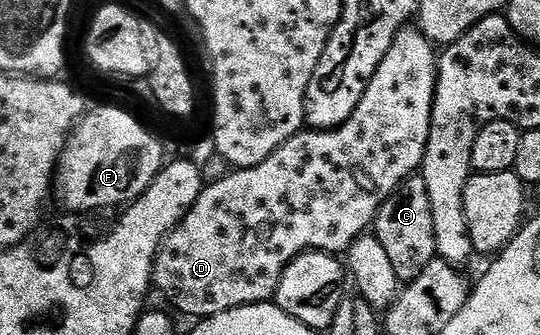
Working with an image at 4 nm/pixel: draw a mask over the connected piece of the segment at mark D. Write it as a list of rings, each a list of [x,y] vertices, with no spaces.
[[[417,27],[400,30],[392,47],[388,47],[388,55],[384,55],[380,67],[376,67],[376,75],[372,75],[356,111],[352,111],[352,115],[346,122],[337,129],[297,133],[292,139],[288,139],[288,143],[284,143],[272,155],[268,155],[268,159],[264,159],[264,163],[260,163],[254,169],[234,169],[211,180],[203,188],[202,194],[198,196],[194,206],[186,212],[184,220],[166,236],[166,240],[158,248],[158,257],[154,261],[153,288],[157,292],[159,289],[180,312],[187,313],[188,316],[194,317],[193,319],[201,319],[220,315],[224,311],[235,309],[241,305],[261,305],[269,302],[275,291],[278,290],[282,273],[288,267],[288,263],[292,263],[292,259],[296,259],[301,253],[345,254],[352,247],[354,240],[373,226],[384,199],[388,199],[388,195],[392,195],[392,191],[396,191],[396,187],[403,185],[408,178],[415,176],[421,170],[424,151],[428,147],[430,138],[430,120],[432,119],[437,82],[438,57],[435,46],[430,44],[430,40]]]

